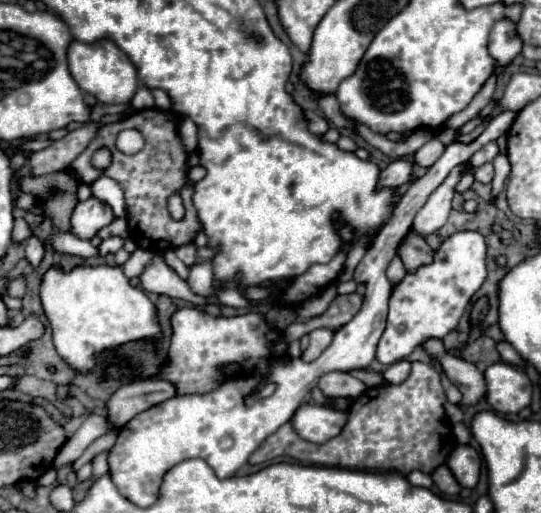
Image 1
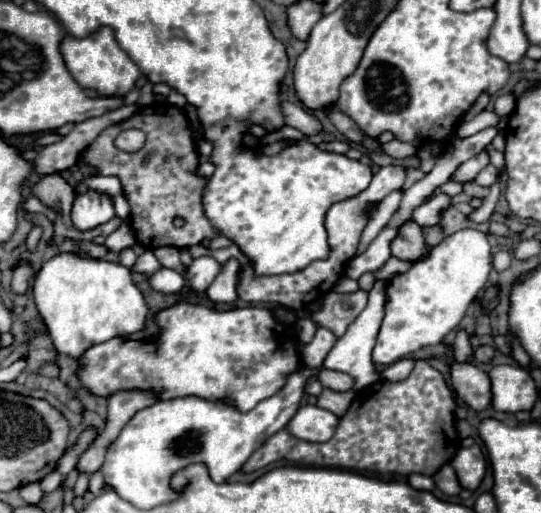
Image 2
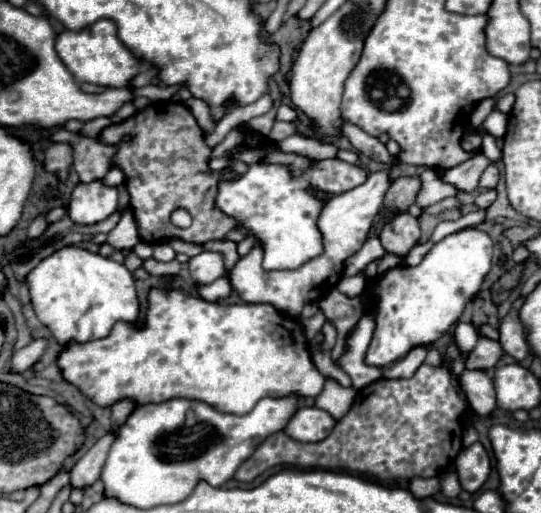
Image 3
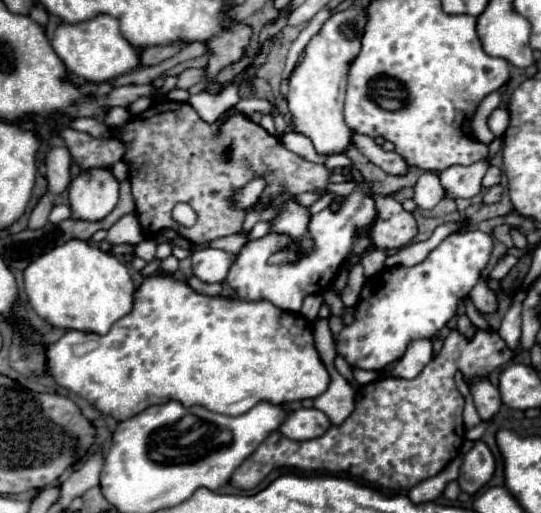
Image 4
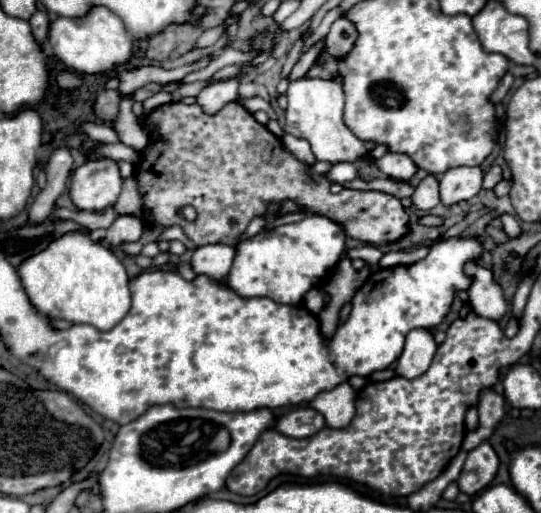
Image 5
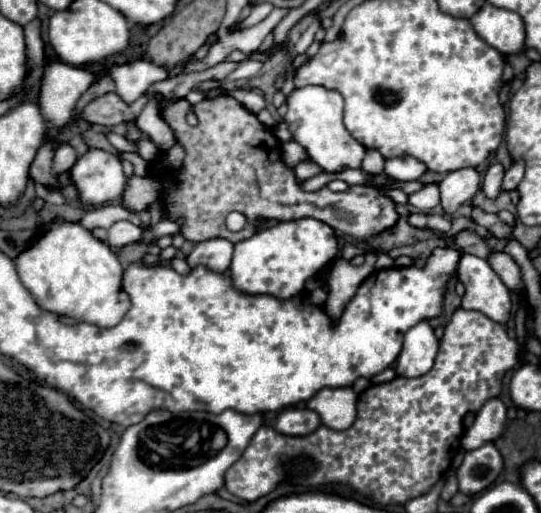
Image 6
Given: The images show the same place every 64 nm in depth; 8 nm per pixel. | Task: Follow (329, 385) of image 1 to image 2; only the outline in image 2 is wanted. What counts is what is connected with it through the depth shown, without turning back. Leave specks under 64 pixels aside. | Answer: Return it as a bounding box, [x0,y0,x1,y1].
[318,370,354,392]

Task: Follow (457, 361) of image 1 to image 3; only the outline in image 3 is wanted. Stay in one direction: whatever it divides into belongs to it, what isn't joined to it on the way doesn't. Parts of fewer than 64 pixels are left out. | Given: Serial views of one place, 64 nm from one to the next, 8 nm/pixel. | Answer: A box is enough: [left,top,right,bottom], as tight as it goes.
[458,368,496,416]

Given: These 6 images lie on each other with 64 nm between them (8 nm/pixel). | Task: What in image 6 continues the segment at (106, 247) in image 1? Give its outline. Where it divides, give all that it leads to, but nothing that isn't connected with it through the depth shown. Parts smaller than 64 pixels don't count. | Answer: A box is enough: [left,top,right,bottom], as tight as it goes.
[108,220,142,248]

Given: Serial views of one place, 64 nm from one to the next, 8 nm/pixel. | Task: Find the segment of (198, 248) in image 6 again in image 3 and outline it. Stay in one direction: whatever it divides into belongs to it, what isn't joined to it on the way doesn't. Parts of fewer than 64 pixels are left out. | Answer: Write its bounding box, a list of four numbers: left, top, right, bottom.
[188,252,226,284]

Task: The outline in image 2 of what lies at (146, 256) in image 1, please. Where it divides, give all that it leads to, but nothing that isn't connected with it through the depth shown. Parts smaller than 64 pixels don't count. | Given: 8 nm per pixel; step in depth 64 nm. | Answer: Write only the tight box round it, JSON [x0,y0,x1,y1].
[130,250,162,274]

